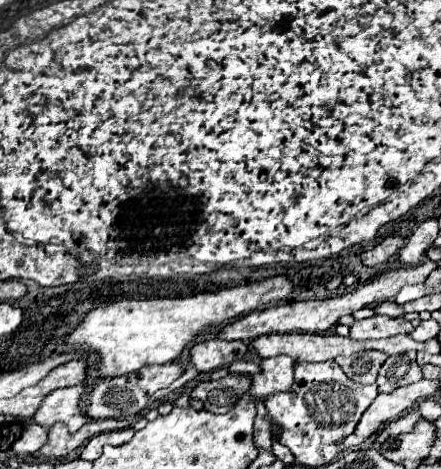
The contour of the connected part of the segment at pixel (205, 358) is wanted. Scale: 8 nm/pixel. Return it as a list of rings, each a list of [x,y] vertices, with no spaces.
[[[222,339],[196,343],[190,351],[192,363],[200,373],[210,373],[218,367],[228,367],[232,361],[244,359],[246,353],[248,345],[244,341],[222,341]]]

